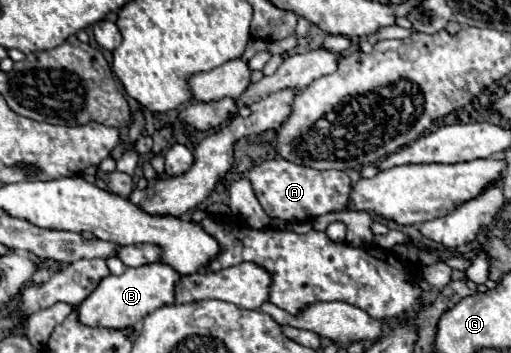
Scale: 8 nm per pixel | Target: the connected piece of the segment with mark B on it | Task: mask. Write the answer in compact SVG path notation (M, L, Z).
M152 262L138 268L126 268L120 276L106 276L98 288L78 306L80 322L86 326L104 326L104 328L128 328L140 322L144 316L154 312L164 304L172 304L176 282L180 274L172 270L172 266L164 262Z

